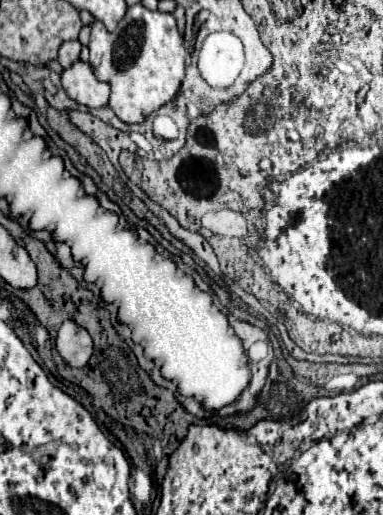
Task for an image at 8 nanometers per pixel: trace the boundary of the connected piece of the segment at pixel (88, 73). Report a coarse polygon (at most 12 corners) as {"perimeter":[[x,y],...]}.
{"perimeter":[[75,61],[61,73],[71,99],[103,107],[109,83],[89,63]]}

